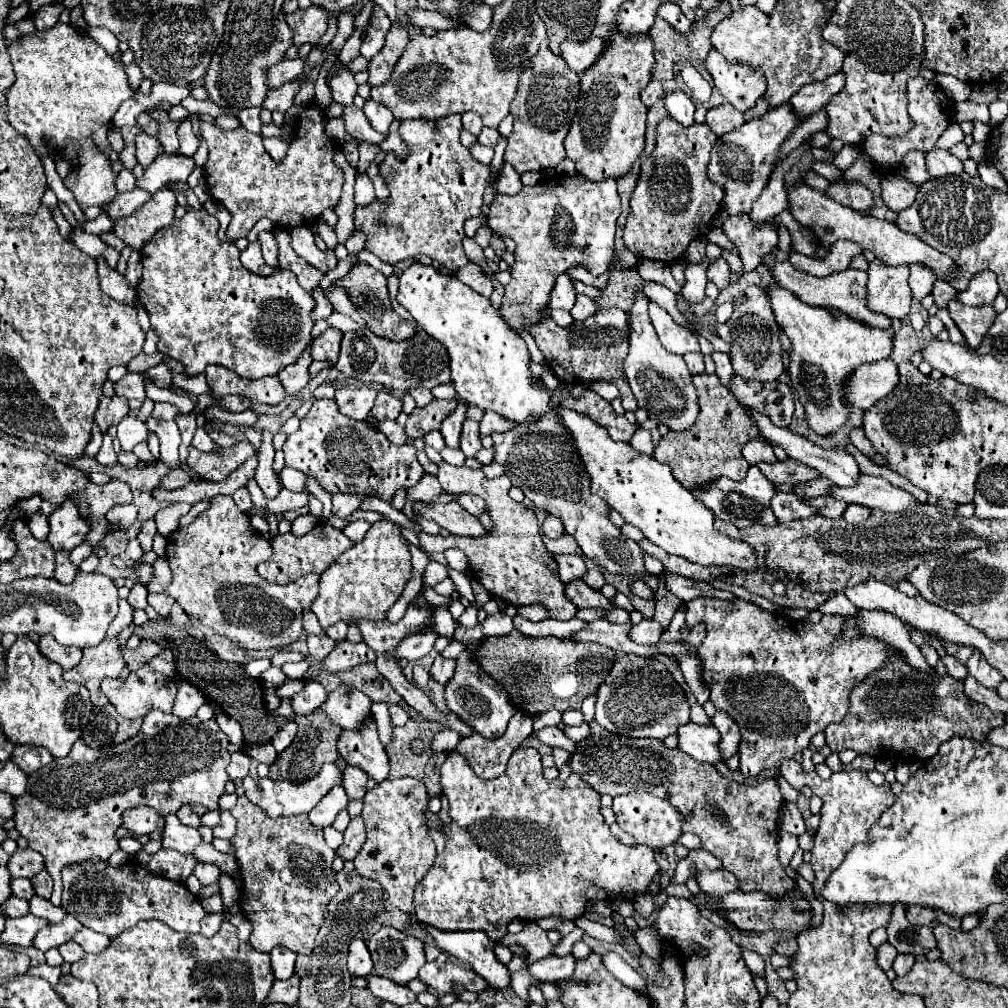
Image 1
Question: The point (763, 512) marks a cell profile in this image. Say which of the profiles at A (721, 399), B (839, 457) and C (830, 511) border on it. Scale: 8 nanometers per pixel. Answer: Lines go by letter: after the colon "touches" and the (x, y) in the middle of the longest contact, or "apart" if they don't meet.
A: touches (718, 479)
B: apart
C: apart

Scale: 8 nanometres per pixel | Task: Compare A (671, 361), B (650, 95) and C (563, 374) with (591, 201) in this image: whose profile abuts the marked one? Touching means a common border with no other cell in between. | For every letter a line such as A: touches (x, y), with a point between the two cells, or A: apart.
A: apart
B: apart
C: touches (531, 320)

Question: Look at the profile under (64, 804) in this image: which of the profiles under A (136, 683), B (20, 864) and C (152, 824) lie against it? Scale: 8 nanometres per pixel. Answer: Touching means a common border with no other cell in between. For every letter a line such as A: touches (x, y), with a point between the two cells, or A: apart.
A: touches (156, 710)
B: touches (40, 854)
C: touches (141, 806)

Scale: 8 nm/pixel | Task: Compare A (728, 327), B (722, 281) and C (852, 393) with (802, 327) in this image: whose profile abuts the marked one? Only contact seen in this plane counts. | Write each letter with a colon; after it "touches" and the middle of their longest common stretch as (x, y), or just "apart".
A: touches (772, 311)
B: apart
C: touches (854, 371)

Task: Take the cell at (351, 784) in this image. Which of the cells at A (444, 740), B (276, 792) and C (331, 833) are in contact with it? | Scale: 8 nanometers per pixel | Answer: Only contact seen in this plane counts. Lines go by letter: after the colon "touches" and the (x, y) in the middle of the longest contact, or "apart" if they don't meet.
A: apart
B: touches (343, 777)
C: apart

